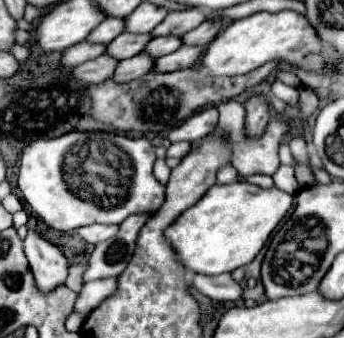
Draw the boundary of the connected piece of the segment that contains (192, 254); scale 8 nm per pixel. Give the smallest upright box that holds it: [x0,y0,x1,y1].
[168,181,292,275]

